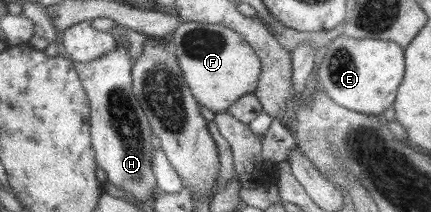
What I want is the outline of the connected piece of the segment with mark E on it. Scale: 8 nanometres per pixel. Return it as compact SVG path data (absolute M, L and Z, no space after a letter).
M337 36L328 42L327 51L319 63L318 88L341 107L382 116L383 111L393 105L404 78L404 52L394 41Z

